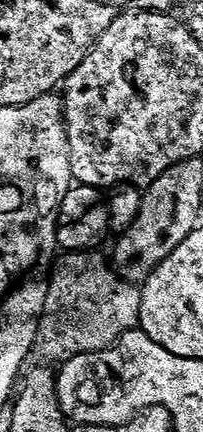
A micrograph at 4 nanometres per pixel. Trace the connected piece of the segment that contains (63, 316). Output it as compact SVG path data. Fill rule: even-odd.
M69 253L61 264L56 264L47 283L45 306L39 320L36 350L45 355L61 355L68 357L79 353L90 345L108 345L114 343L124 331L136 328L139 317L139 301L141 292L132 283L126 283L108 262L105 263L97 253Z

